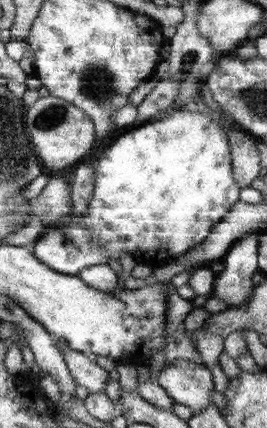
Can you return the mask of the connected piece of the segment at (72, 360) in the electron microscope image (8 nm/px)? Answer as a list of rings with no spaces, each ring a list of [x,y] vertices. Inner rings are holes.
[[[67,347],[64,358],[73,378],[86,387],[90,394],[105,391],[109,372],[96,364],[90,355]]]

